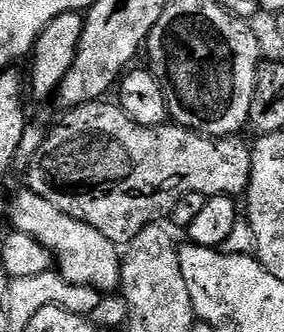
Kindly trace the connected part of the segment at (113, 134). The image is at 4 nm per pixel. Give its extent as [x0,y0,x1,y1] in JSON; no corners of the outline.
[28,103,251,245]

